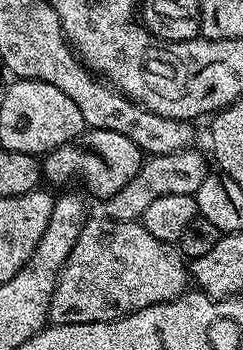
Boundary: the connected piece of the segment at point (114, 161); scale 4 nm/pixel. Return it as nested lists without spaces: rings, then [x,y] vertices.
[[[92,128],[82,137],[81,142],[72,142],[46,153],[42,157],[41,167],[46,183],[71,184],[76,180],[84,188],[84,193],[92,192],[93,195],[100,196],[100,201],[105,202],[136,176],[144,159],[145,154],[137,146],[137,142],[116,134],[114,130]]]

